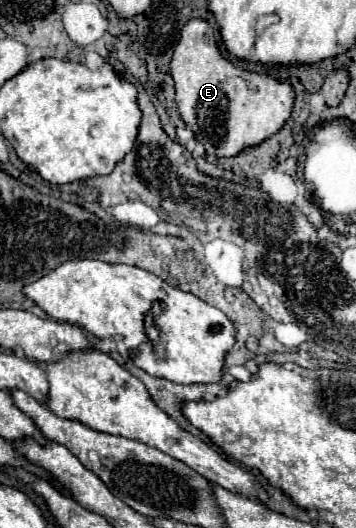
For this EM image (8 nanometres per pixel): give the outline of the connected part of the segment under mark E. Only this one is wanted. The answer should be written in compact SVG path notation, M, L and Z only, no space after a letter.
M193 18L183 26L181 40L173 52L171 74L181 118L195 132L207 154L237 156L245 146L257 146L275 134L291 116L293 86L287 80L231 64L219 52L215 30L207 20Z

